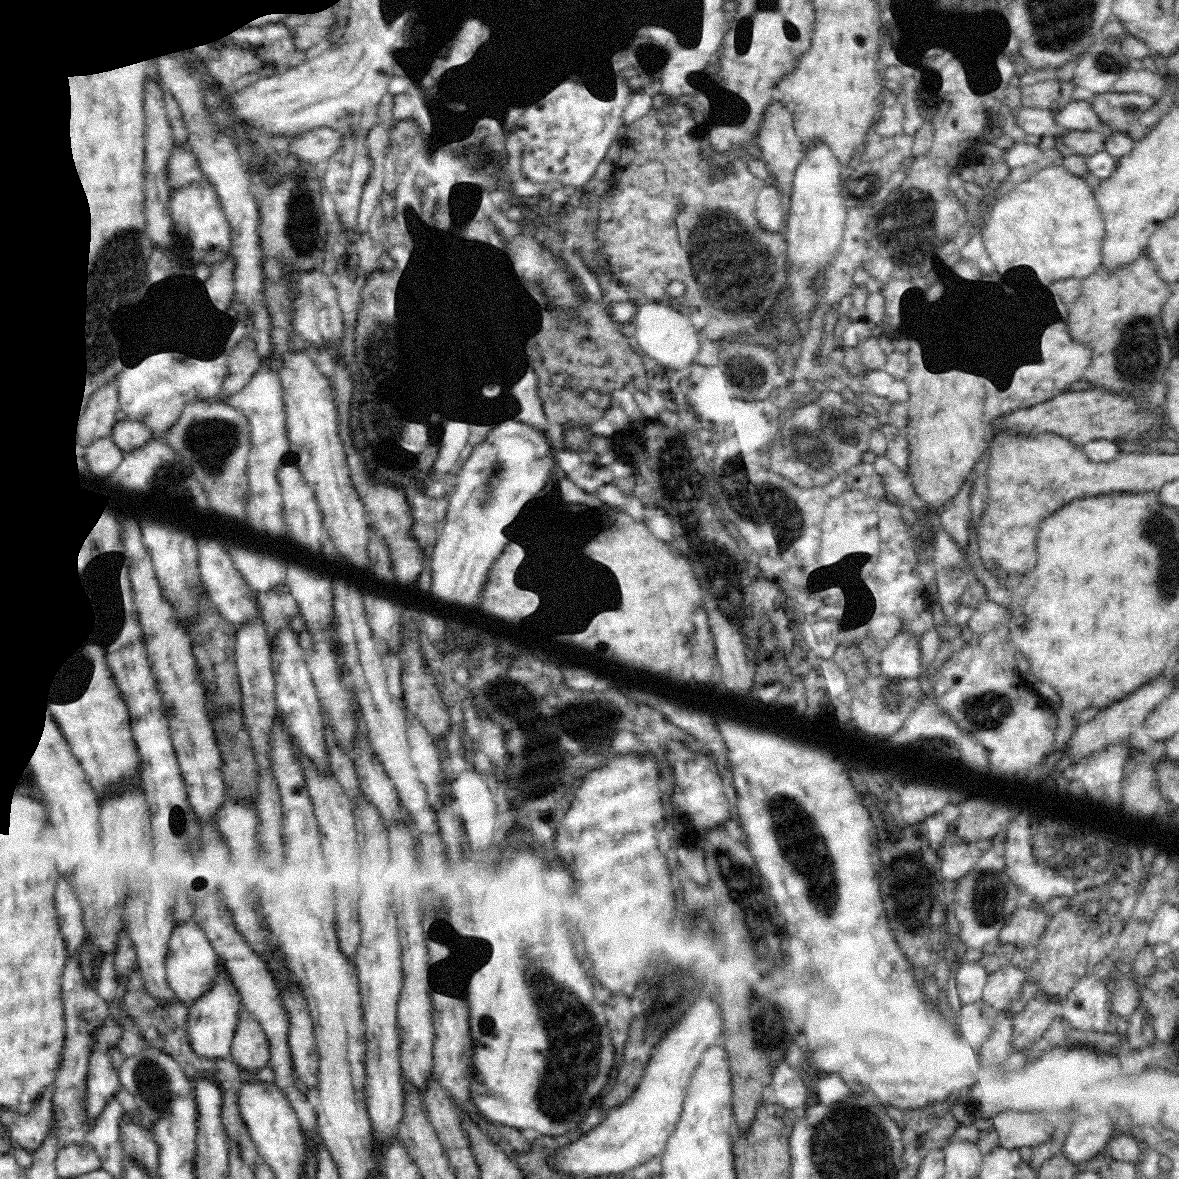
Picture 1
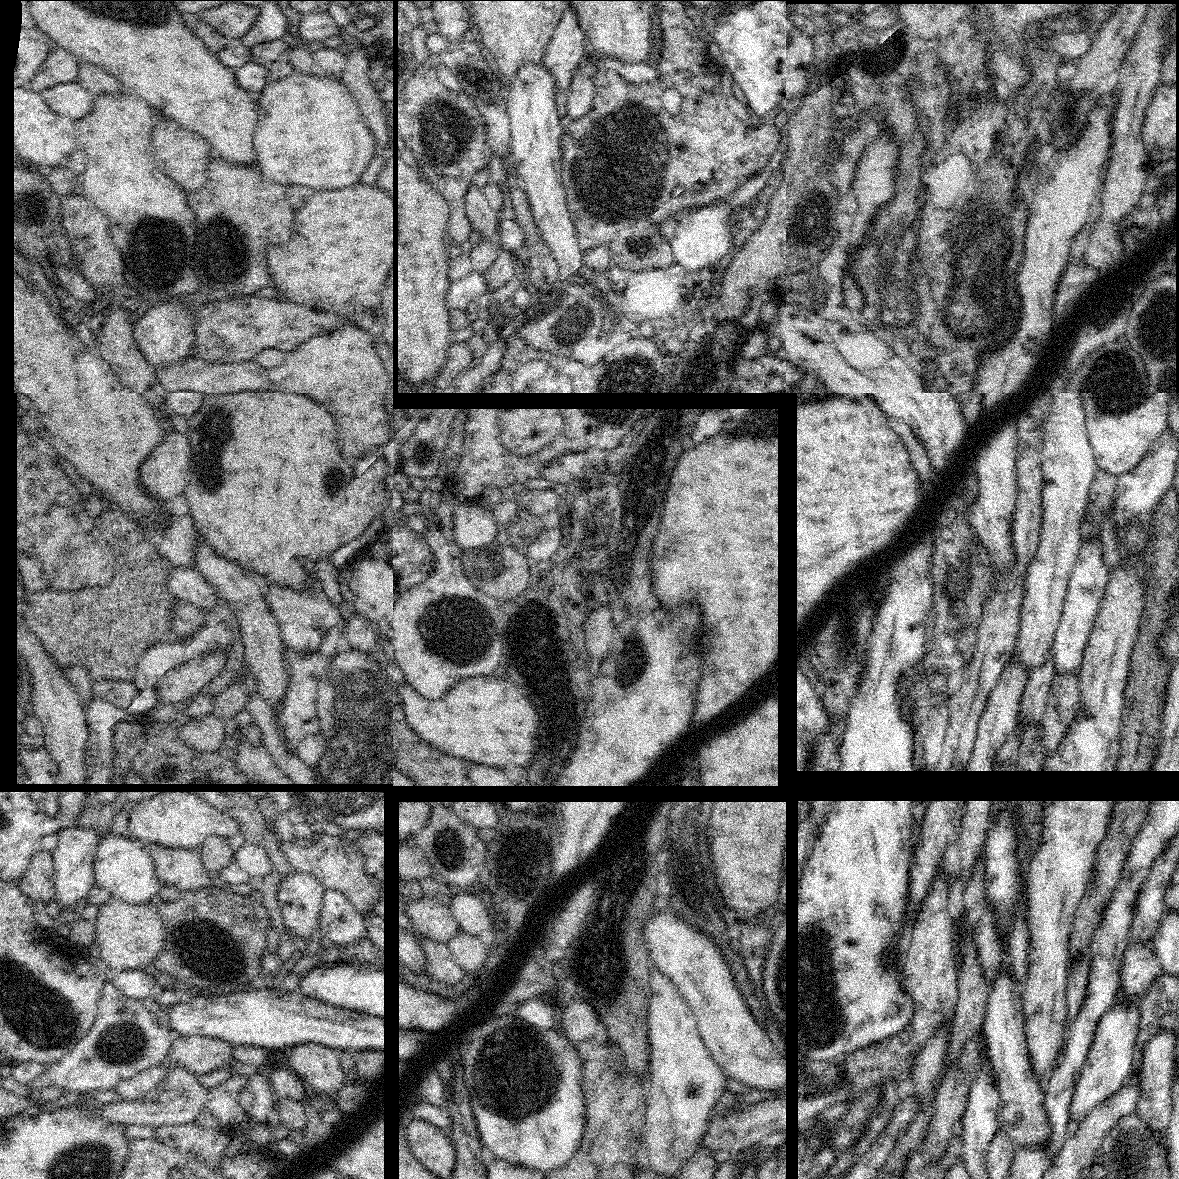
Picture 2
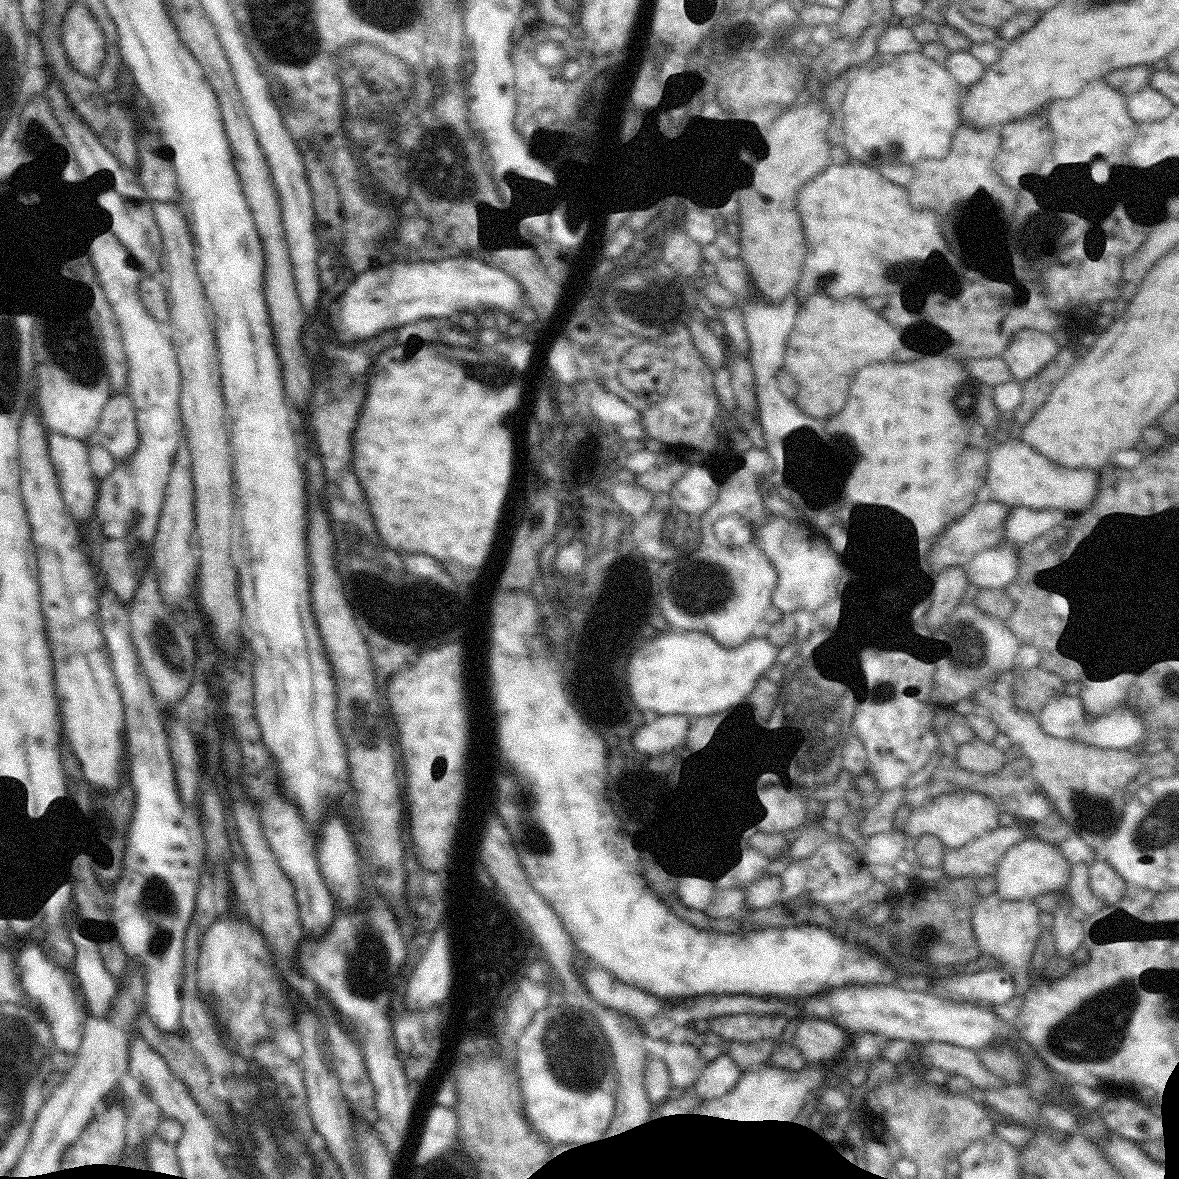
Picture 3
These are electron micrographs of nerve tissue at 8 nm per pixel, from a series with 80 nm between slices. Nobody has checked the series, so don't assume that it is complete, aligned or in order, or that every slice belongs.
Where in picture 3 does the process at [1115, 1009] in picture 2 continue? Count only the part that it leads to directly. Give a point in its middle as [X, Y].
[42, 981]

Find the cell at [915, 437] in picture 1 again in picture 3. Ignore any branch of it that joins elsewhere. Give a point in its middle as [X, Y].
[771, 245]

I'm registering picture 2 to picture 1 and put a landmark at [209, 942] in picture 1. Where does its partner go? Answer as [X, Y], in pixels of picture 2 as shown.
[1173, 849]

